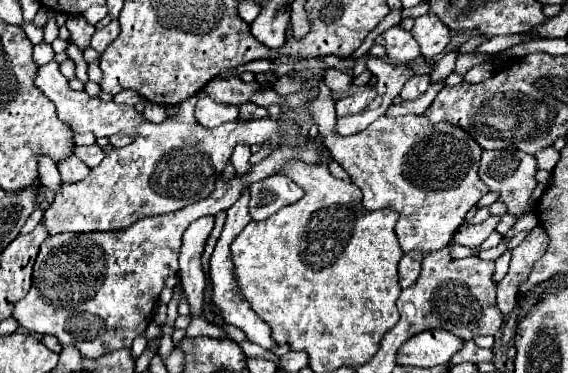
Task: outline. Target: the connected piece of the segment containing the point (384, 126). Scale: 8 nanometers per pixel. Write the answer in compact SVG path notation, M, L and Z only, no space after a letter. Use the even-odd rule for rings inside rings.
M322 82L320 96L312 104L312 118L336 160L350 176L364 198L366 210L392 208L400 214L400 222L394 232L404 252L420 250L434 252L450 244L456 228L464 222L466 212L488 192L488 186L478 178L482 148L454 124L432 124L426 116L380 116L364 132L354 136L338 136L334 132L336 112L330 96L330 88ZM454 186L454 188L444 188Z

